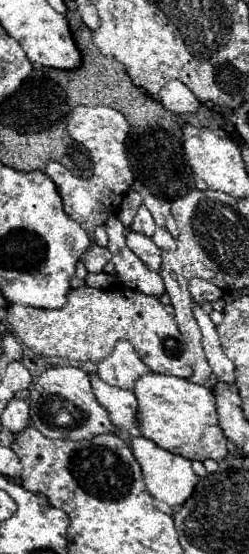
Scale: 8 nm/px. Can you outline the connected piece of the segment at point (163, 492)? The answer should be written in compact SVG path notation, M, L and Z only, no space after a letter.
M134 436L132 442L130 442L130 448L134 452L136 462L142 468L144 484L146 484L150 496L154 496L156 500L162 500L162 502L170 504L172 508L182 506L188 500L188 496L192 494L194 486L198 484L198 476L192 472L190 460L186 460L182 456L176 456L176 454L172 454L168 450L158 448L154 442L150 442L150 440L142 438L142 436Z

